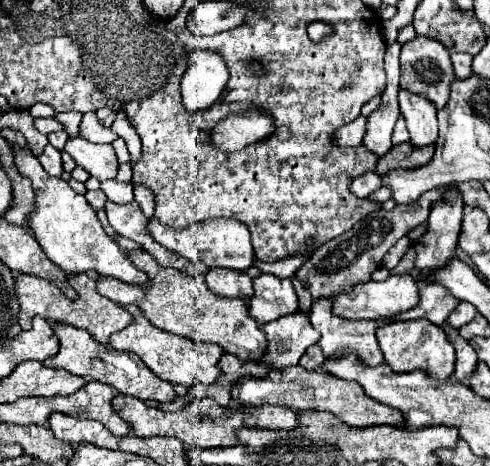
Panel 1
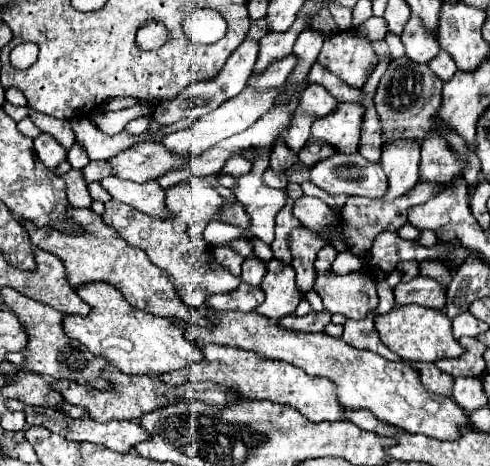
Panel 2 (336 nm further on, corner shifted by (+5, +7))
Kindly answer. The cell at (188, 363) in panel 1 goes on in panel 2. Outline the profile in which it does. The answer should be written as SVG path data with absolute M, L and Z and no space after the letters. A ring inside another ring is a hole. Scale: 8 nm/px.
M89 283L79 285L75 291L85 303L89 303L91 313L87 317L65 315L65 335L83 343L93 355L105 357L105 361L109 361L109 365L115 369L131 375L161 375L167 371L191 367L203 359L199 347L185 337L185 331L179 325L129 307L119 289L107 283Z

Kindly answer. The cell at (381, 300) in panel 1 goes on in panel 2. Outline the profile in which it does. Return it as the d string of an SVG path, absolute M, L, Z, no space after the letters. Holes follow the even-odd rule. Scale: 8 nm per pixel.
M415 277L407 283L399 283L395 287L397 305L417 303L431 309L443 309L447 303L447 287L429 277Z

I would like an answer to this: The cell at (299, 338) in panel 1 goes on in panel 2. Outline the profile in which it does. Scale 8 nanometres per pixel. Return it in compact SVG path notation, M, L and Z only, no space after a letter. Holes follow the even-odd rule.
M293 229L293 239L289 237L289 249L293 253L293 261L291 261L291 267L295 269L297 273L297 285L301 289L301 293L309 291L315 283L315 267L313 267L313 261L315 261L315 255L321 247L325 247L327 241L309 231L309 229Z

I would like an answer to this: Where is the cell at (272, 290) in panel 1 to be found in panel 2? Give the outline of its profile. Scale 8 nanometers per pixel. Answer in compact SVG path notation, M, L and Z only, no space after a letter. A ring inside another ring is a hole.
M271 259L267 263L267 275L263 277L261 287L265 291L265 301L261 307L257 307L257 313L273 321L279 321L281 317L295 313L301 301L301 291L297 289L297 283L293 281L291 265Z

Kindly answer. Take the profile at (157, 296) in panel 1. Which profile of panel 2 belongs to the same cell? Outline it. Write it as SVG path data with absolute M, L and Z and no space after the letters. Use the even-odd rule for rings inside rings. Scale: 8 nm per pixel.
M69 207L69 215L81 225L81 233L77 235L67 235L61 233L53 227L33 227L29 225L29 221L23 221L23 227L29 233L29 241L31 245L49 251L53 255L57 255L63 265L65 265L65 273L67 273L67 281L73 289L77 289L79 285L85 283L93 283L93 281L105 281L113 287L117 287L125 301L141 311L147 311L151 315L159 315L159 317L189 317L189 309L187 305L181 301L179 293L175 291L173 283L165 277L165 273L155 267L149 257L145 257L145 253L141 253L141 249L135 249L131 245L125 245L125 239L113 231L111 227L107 227L101 219L101 215L93 213L91 209L73 209Z

